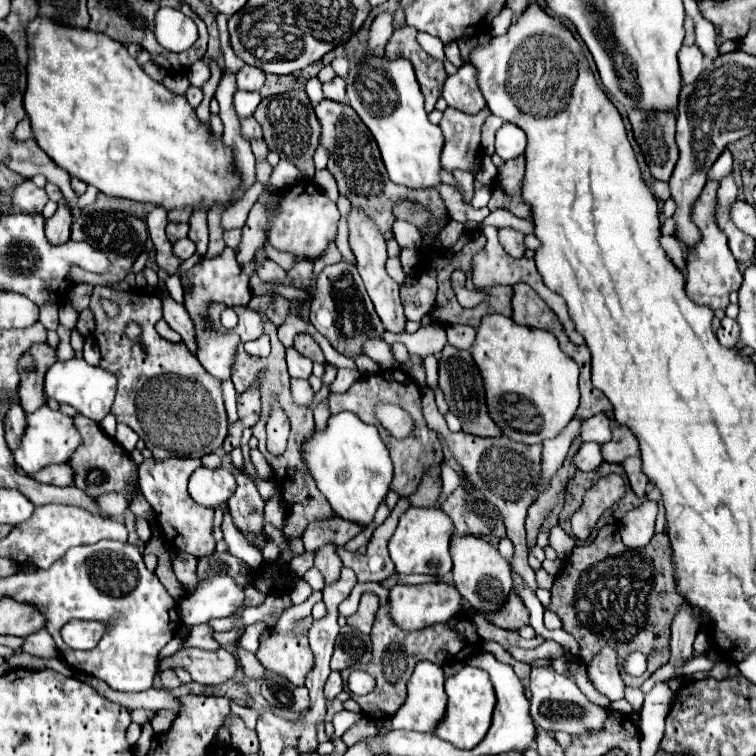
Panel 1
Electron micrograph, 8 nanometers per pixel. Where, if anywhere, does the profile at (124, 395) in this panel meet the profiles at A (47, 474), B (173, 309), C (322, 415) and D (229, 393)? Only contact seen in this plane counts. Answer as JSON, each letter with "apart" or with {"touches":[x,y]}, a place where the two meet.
{"A":"apart","B":{"touches":[187,348]},"C":"apart","D":{"touches":[223,402]}}

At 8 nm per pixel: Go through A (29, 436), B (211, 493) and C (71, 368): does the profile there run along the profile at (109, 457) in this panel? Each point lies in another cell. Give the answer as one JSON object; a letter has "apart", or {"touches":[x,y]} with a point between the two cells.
{"A":{"touches":[80,438]},"B":"apart","C":{"touches":[88,417]}}

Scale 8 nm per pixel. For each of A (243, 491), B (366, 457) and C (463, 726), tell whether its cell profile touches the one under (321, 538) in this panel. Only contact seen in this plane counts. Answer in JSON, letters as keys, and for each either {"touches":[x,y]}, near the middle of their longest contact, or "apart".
{"A":"apart","B":{"touches":[347,520]},"C":"apart"}

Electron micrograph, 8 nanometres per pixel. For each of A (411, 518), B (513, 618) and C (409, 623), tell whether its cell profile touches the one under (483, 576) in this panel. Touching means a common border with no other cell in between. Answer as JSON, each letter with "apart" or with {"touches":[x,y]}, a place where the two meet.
{"A":{"touches":[450,551]},"B":{"touches":[502,605]},"C":{"touches":[457,591]}}

